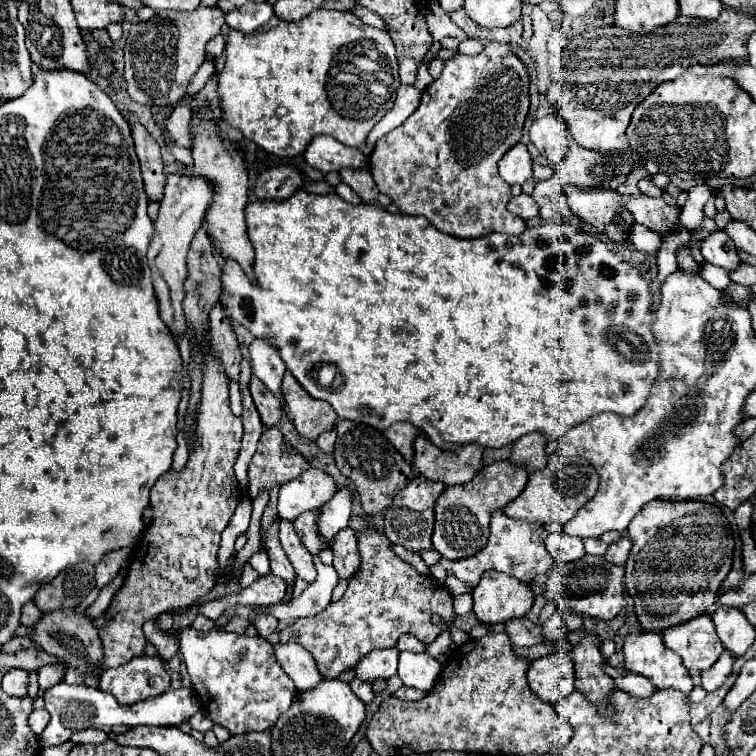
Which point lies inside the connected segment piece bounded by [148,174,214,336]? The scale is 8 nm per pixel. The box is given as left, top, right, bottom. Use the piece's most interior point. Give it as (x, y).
(186, 198)

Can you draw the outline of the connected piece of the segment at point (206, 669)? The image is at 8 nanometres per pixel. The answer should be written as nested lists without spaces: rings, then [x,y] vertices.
[[[186,626],[176,632],[176,640],[192,686],[200,694],[206,712],[216,724],[228,728],[230,734],[246,734],[274,726],[298,694],[294,682],[284,674],[280,662],[276,662],[274,646],[260,636],[250,638],[220,632],[218,626],[210,632]]]

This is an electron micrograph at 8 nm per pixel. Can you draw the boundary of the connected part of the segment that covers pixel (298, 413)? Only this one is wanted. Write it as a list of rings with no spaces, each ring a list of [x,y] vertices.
[[[286,372],[282,382],[282,392],[288,408],[288,416],[292,418],[296,430],[308,438],[316,440],[322,432],[332,430],[336,426],[336,412],[332,410],[332,404],[324,400],[312,398],[298,382],[296,378]]]

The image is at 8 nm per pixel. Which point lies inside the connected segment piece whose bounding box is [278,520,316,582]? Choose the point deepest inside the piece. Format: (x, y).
(297, 554)

